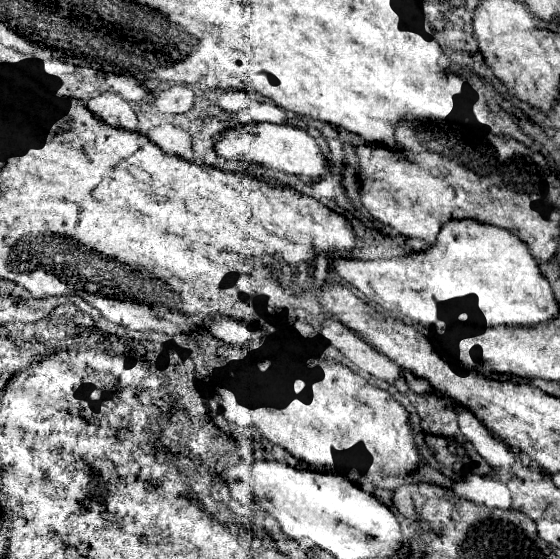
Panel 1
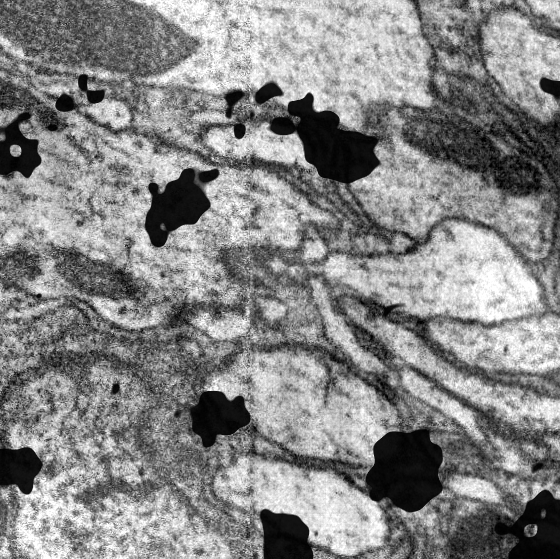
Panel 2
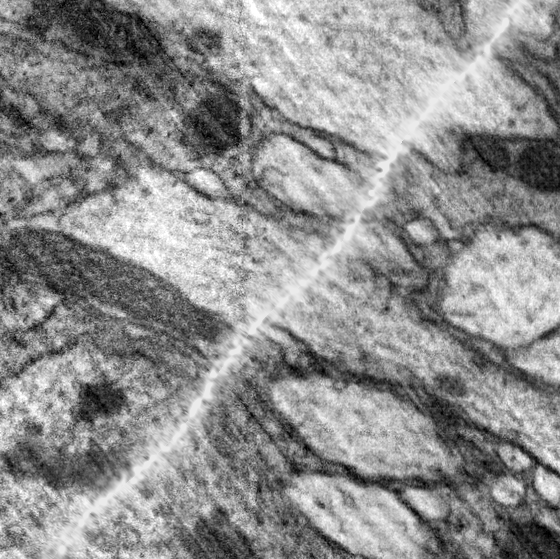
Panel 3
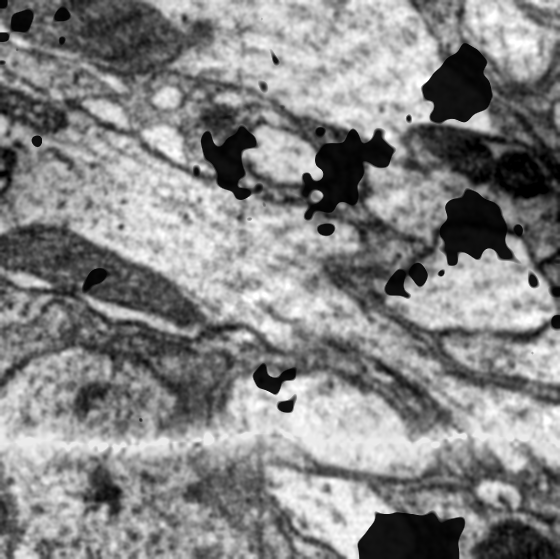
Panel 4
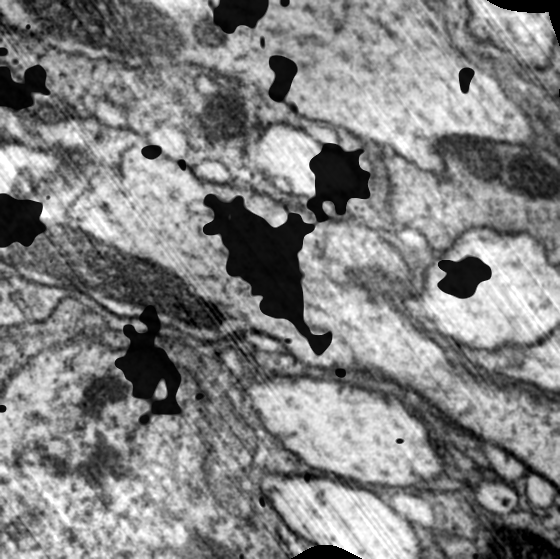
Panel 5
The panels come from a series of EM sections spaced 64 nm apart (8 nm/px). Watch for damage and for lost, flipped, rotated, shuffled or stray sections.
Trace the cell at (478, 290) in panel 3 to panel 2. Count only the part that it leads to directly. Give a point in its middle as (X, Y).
(465, 273)

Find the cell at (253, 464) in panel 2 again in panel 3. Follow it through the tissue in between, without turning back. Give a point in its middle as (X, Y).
(370, 521)

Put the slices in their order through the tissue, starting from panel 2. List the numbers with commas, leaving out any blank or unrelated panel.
2, 1, 4, 5, 3

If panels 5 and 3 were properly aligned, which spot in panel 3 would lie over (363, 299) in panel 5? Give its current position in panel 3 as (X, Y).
(369, 290)

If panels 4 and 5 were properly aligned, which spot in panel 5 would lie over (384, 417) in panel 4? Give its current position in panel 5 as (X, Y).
(392, 414)

